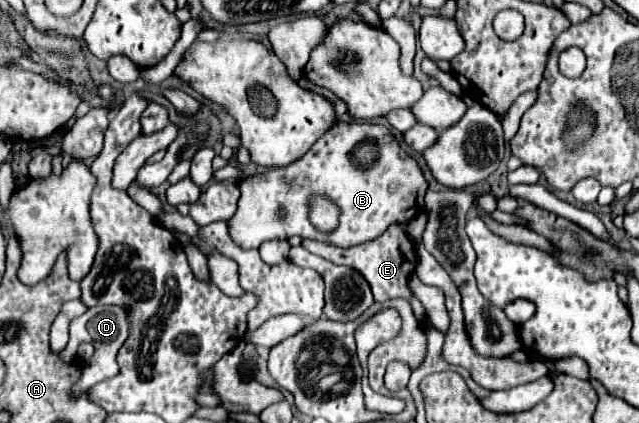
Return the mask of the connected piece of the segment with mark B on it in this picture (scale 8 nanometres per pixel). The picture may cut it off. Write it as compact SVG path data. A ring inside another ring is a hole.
M337 122L319 142L295 164L271 168L245 176L237 182L241 192L237 212L229 220L233 238L243 248L259 248L267 240L289 240L291 236L313 238L341 248L357 246L381 236L395 222L409 222L423 212L427 180L419 164L399 146L391 130L383 124ZM309 194L327 194L341 208L341 224L335 232L323 234L309 222ZM285 206L285 218L277 218L277 208Z

